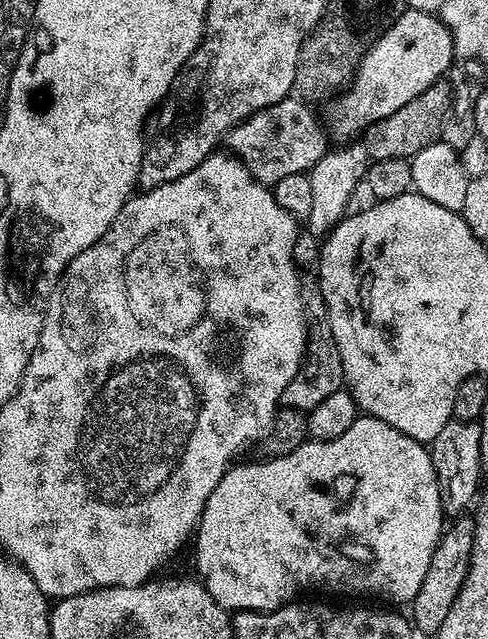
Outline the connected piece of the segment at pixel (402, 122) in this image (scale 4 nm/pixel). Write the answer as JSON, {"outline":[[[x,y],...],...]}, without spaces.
{"outline":[[[446,81],[433,83],[420,97],[412,97],[408,105],[396,109],[389,117],[376,121],[364,132],[364,142],[371,160],[376,159],[404,159],[411,160],[420,153],[425,146],[432,145],[442,138],[444,117],[450,108],[451,84]]]}

